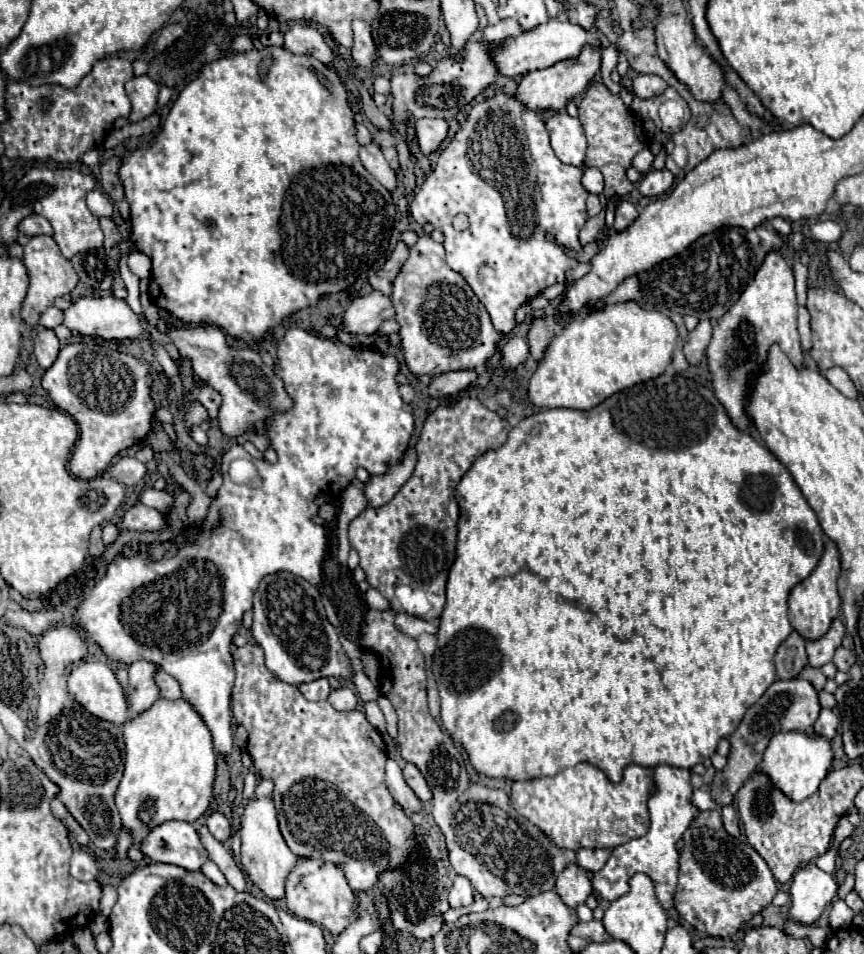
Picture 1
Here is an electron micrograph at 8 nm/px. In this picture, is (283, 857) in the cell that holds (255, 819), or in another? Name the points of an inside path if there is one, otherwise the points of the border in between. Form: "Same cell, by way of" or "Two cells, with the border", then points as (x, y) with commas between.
Same cell, by way of (263, 840)

